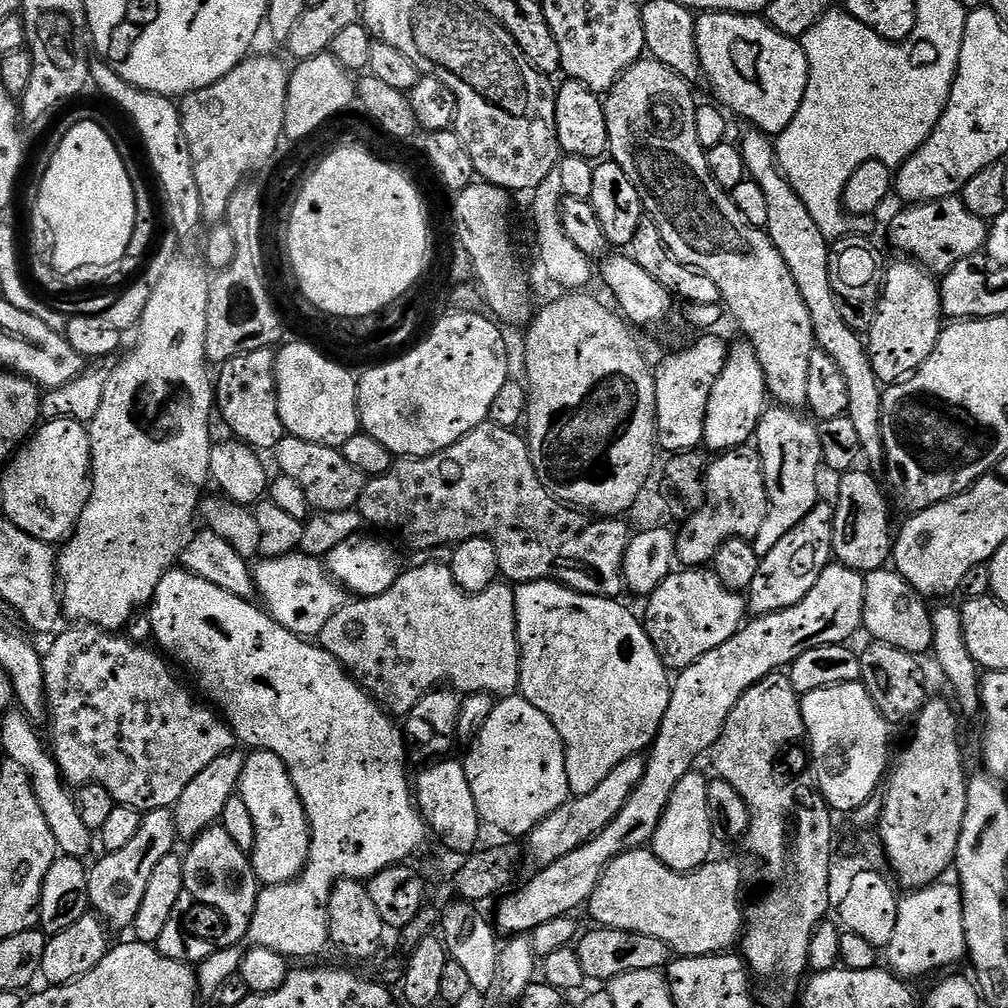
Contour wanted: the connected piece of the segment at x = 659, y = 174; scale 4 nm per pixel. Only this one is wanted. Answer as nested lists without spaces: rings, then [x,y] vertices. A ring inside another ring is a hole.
[[[642,58],[627,68],[604,100],[610,159],[622,166],[630,182],[634,182],[646,215],[654,218],[672,255],[687,268],[706,274],[706,278],[718,286],[727,315],[729,312],[736,319],[737,326],[744,331],[741,332],[743,339],[754,346],[758,362],[762,362],[769,397],[781,408],[807,409],[810,354],[814,354],[818,346],[810,310],[806,310],[806,302],[802,302],[798,282],[794,282],[786,258],[778,254],[767,231],[750,227],[738,206],[734,206],[731,195],[714,182],[708,153],[702,142],[698,142],[698,130],[694,130],[698,100],[692,97],[692,88],[677,72],[651,58]]]

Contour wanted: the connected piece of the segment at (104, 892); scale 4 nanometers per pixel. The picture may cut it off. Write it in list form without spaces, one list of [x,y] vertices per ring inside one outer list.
[[[159,808],[143,813],[140,817],[138,834],[122,850],[104,852],[96,865],[88,868],[88,903],[91,911],[99,916],[109,929],[131,929],[134,918],[138,914],[138,906],[142,906],[142,897],[146,894],[146,886],[150,883],[150,874],[154,866],[166,858],[177,847],[176,814],[172,808]]]

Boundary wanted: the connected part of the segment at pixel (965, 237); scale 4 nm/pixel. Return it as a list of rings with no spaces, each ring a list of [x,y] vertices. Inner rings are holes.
[[[959,195],[901,209],[888,228],[888,236],[894,247],[905,248],[908,251],[905,253],[911,254],[933,274],[948,272],[958,266],[962,258],[977,255],[987,245],[989,225],[982,218],[970,214]]]

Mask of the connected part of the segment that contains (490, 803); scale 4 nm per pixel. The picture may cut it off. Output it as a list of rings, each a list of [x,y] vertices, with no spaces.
[[[519,694],[505,696],[494,706],[494,714],[486,718],[482,730],[471,741],[468,757],[462,763],[466,770],[466,778],[470,778],[470,791],[474,793],[474,806],[478,806],[478,814],[485,825],[497,828],[508,836],[527,837],[534,826],[542,823],[547,816],[554,814],[568,801],[570,793],[566,782],[566,754],[564,743],[550,718],[538,710],[538,706],[530,706],[530,702]]]

